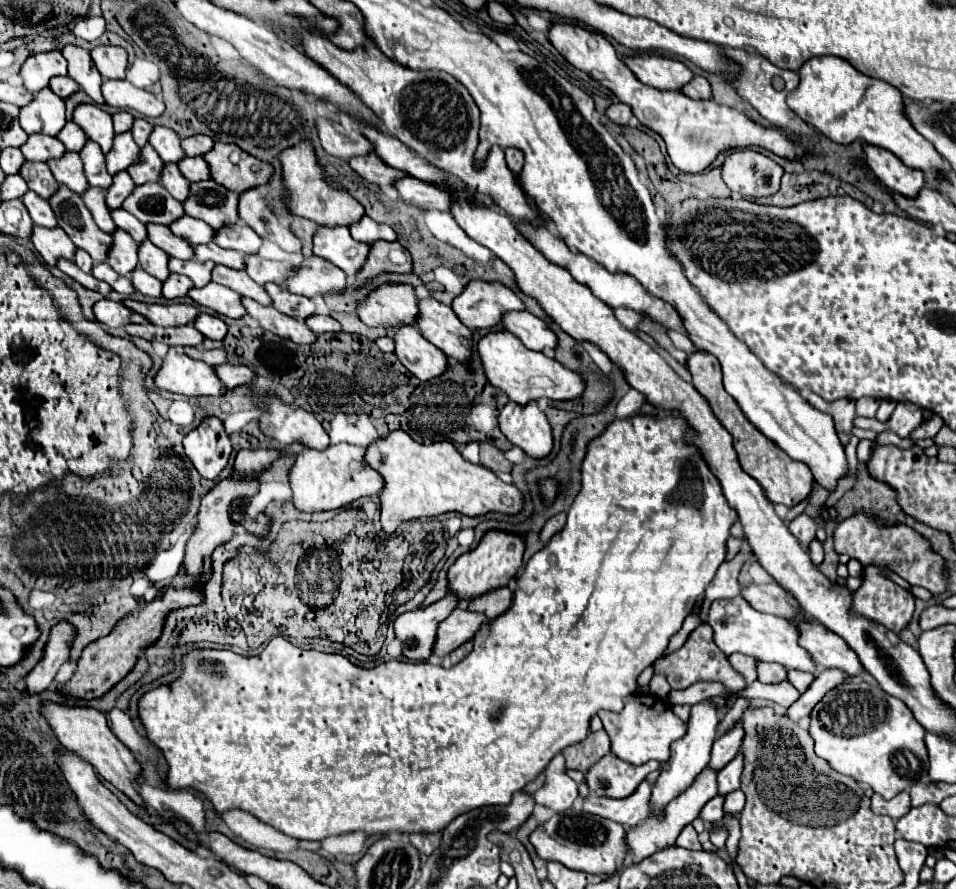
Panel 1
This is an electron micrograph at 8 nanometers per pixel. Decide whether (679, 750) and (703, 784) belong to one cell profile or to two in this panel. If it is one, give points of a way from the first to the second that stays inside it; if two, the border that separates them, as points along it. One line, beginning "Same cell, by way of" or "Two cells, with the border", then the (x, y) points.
Two cells, with the border (649, 818), (661, 821), (665, 817), (668, 803), (686, 791), (694, 782), (694, 779), (702, 772), (702, 769), (708, 766)

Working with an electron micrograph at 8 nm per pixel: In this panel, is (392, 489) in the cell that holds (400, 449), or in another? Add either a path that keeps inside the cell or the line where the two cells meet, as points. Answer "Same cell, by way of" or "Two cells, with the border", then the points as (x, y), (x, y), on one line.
Same cell, by way of (395, 469)

